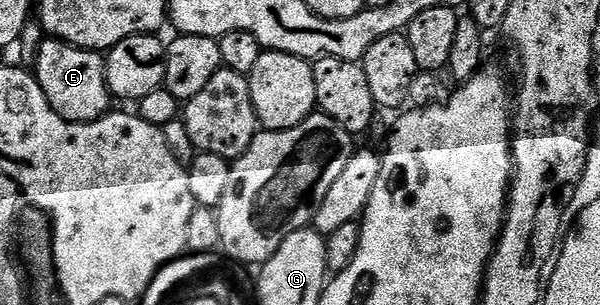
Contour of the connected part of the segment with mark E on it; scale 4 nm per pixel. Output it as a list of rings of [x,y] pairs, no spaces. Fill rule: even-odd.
[[[42,40],[36,51],[34,75],[42,86],[42,94],[46,94],[50,106],[61,118],[75,124],[85,124],[108,115],[114,97],[108,90],[104,61],[101,53],[87,52],[85,48],[75,48],[73,44],[61,40]]]

